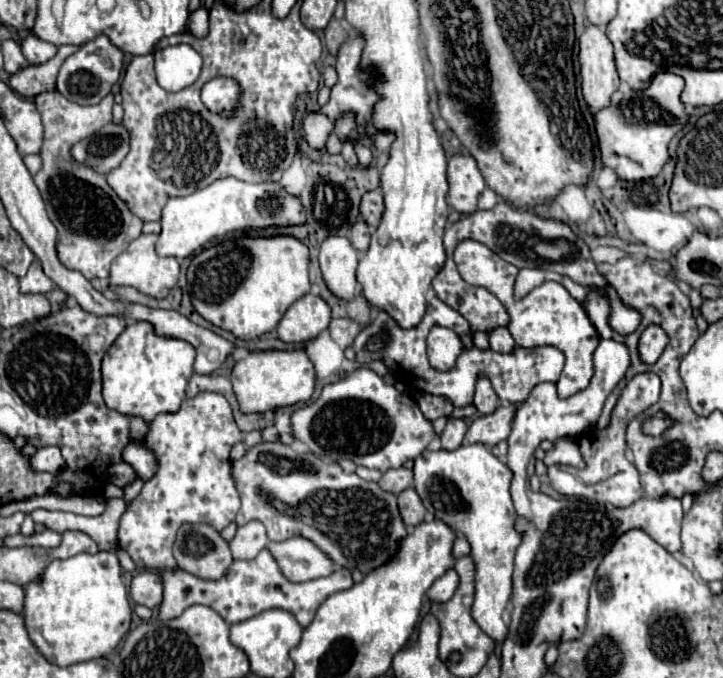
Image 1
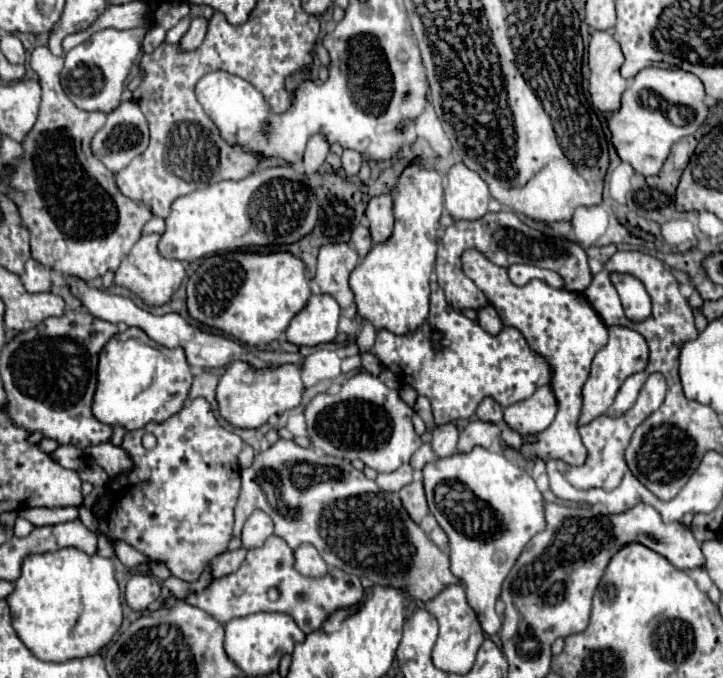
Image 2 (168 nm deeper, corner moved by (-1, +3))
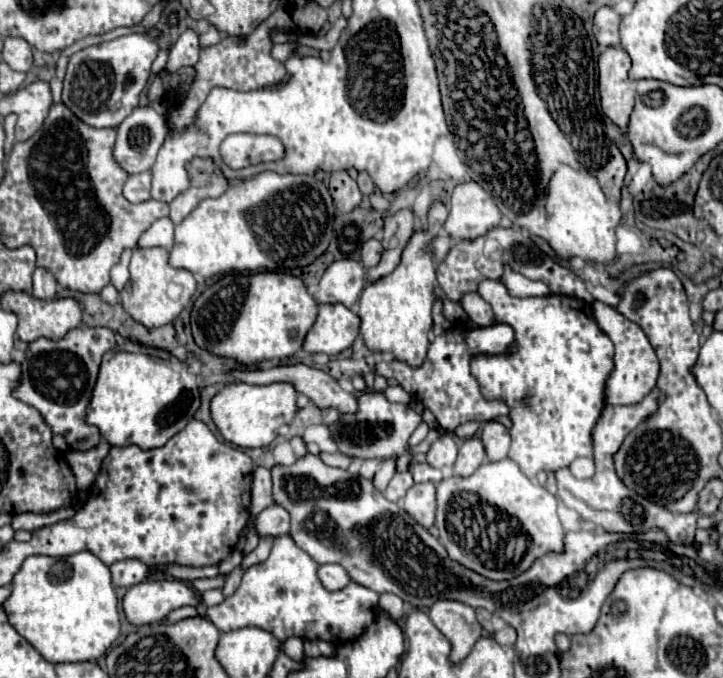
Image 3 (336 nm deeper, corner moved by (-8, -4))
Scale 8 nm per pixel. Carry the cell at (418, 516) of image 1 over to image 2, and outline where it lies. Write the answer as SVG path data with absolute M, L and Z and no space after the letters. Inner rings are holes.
M415 480L411 484L407 484L401 492L401 502L403 502L403 508L407 510L407 514L411 516L413 522L421 522L427 514L429 514L429 508L427 508L427 502L425 502L425 494L423 494L423 484L421 480Z

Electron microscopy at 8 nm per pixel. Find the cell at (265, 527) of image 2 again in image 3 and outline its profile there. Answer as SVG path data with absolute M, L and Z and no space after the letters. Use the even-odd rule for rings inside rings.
M274 503L256 517L256 529L260 537L286 535L290 531L290 513L282 505Z

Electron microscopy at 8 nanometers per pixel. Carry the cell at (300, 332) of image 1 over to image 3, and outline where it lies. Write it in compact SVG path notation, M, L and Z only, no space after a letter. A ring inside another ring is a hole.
M342 303L320 305L316 323L306 335L304 351L338 355L346 351L358 337L360 317Z

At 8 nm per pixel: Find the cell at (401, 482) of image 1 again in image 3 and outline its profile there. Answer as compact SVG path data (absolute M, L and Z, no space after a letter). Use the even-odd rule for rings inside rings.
M398 471L398 473L394 473L394 477L390 479L390 483L388 483L386 491L384 491L384 497L386 497L388 501L398 503L412 485L414 485L414 481L412 481L410 471L404 471L404 473Z

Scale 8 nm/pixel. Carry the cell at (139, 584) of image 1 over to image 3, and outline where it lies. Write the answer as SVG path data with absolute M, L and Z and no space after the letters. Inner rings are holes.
M158 579L130 587L122 599L122 609L132 625L158 623L170 611L184 605L198 605L200 597L194 589L180 579Z

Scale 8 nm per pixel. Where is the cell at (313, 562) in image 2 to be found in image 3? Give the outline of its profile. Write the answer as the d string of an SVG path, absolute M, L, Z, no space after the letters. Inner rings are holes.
M320 565L318 575L320 575L322 585L330 591L344 589L350 583L350 575L346 573L346 569L342 565Z

